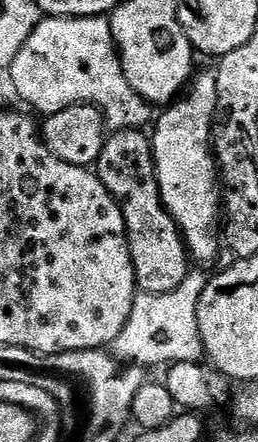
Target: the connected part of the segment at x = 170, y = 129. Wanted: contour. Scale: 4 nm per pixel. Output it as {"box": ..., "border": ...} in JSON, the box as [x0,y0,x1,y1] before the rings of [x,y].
{"box":[150,69,222,264],"border":[[[211,69],[209,71],[204,70],[200,75],[199,74],[200,71],[191,79],[186,93],[171,103],[171,105],[161,113],[165,113],[161,118],[159,115],[159,117],[155,119],[154,127],[156,126],[156,131],[151,131],[150,141],[152,144],[152,155],[156,161],[156,179],[160,185],[160,198],[164,201],[164,206],[168,209],[169,214],[172,215],[173,220],[176,221],[176,225],[180,227],[181,234],[184,235],[184,243],[188,245],[188,253],[191,261],[196,264],[204,264],[200,262],[214,261],[220,254],[220,246],[222,250],[222,182],[218,177],[218,167],[214,157],[214,123],[218,117],[218,84],[216,83],[216,75]]]}

